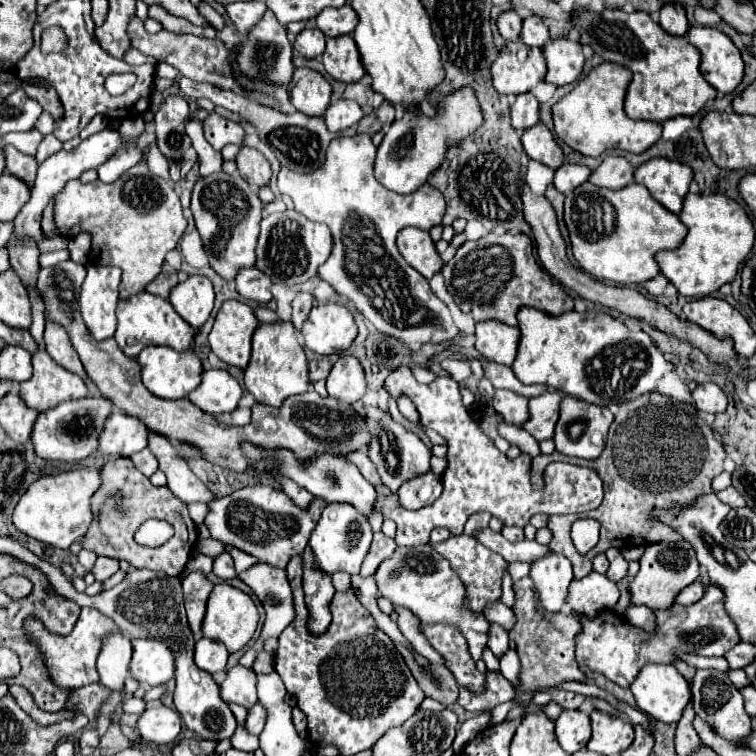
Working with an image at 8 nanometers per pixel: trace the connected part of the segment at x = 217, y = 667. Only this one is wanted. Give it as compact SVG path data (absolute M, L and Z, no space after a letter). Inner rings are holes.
M199 639L195 645L195 663L199 669L207 671L207 673L215 673L225 669L227 663L227 649L223 647L223 643L215 643L213 639Z

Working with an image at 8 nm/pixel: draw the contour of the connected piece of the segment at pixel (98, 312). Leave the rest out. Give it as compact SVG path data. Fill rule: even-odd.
M87 265L87 277L81 289L81 315L93 335L93 339L103 341L113 337L117 319L115 307L119 301L119 267Z

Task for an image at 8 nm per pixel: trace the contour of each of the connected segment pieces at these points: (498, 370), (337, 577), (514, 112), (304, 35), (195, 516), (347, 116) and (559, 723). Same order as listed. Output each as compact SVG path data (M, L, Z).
M483 363L483 369L485 369L485 377L493 383L495 389L509 389L509 391L519 393L523 397L535 397L545 391L556 391L565 396L561 390L551 389L547 385L525 385L515 377L515 373L509 367L499 365L499 363Z
M344 571L335 572L331 575L331 579L336 591L344 591L351 588L351 577Z
M531 93L515 97L511 105L511 123L519 131L525 131L539 123L539 103Z
M307 27L297 35L297 39L293 43L293 49L299 51L307 59L319 57L325 51L325 35L319 29L309 29Z
M191 503L188 504L188 511L191 519L199 525L202 524L209 512L209 508L206 503Z
M337 99L331 101L325 113L325 123L331 133L343 133L347 127L357 125L363 117L363 111L357 101L347 101L347 99Z
M563 711L555 721L555 733L567 753L583 749L591 737L589 715L583 711Z

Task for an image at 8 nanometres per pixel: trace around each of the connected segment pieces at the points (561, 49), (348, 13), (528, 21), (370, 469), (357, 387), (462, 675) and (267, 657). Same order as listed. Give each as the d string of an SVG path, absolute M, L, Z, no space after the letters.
M567 37L553 39L543 47L543 55L547 61L547 79L555 85L573 83L585 65L583 47L579 41L571 41Z
M343 5L341 9L323 9L321 15L317 15L315 19L317 27L327 37L339 37L339 35L353 33L353 29L357 27L357 21L359 17L349 5Z
M537 15L525 17L523 29L521 29L521 41L529 47L539 47L539 49L549 41L549 29L541 17Z
M351 451L351 453L349 453L349 459L359 467L359 471L363 473L363 477L365 477L369 483L373 483L373 485L379 483L379 475L377 475L377 471L375 471L375 465L371 463L371 459L369 459L363 451Z
M353 355L339 357L333 363L333 369L327 377L327 391L329 397L335 397L349 405L357 403L365 395L367 391L365 373L361 363Z
M421 625L431 645L445 657L447 667L457 679L459 687L467 687L473 693L483 693L485 673L475 669L475 663L467 651L467 641L457 627L451 625Z
M263 649L252 666L257 674L268 674L274 670L274 657Z

